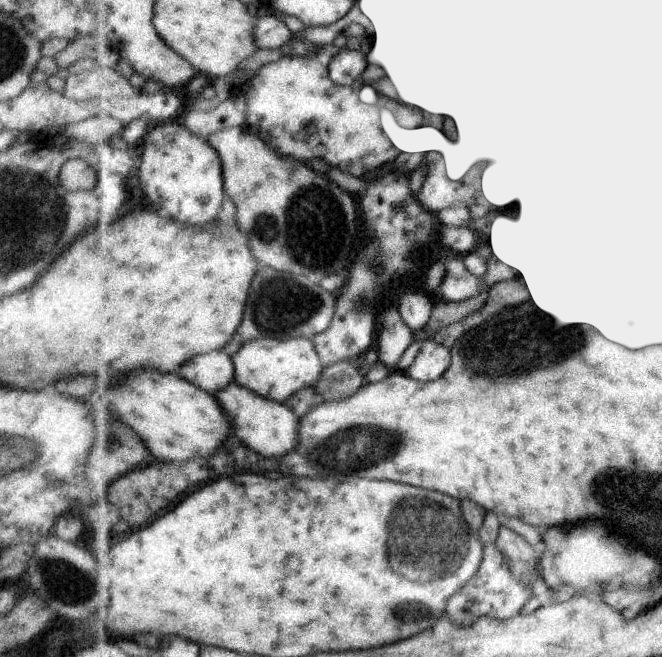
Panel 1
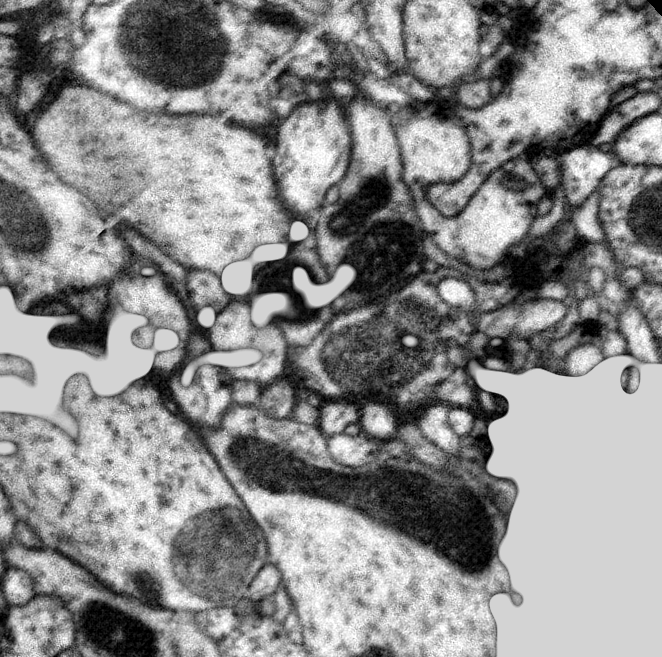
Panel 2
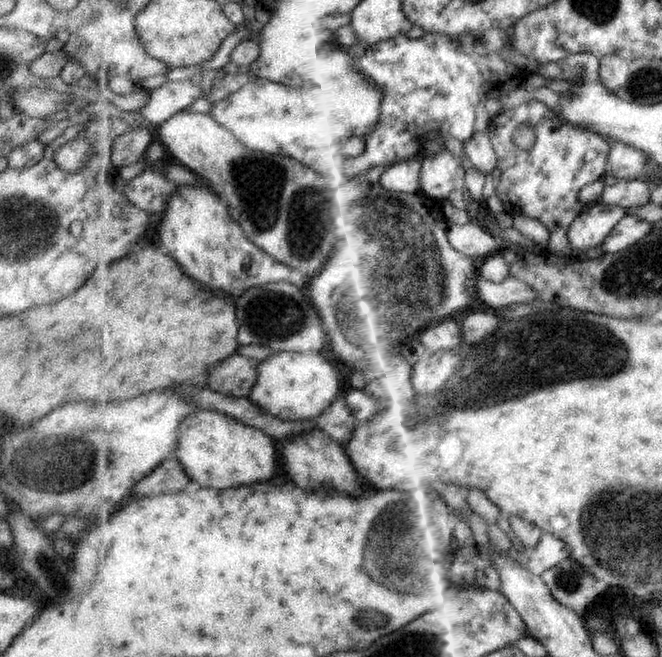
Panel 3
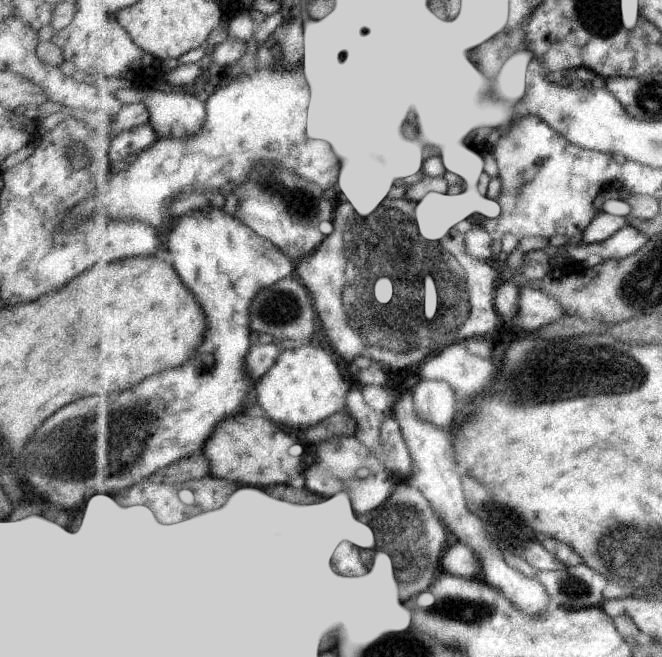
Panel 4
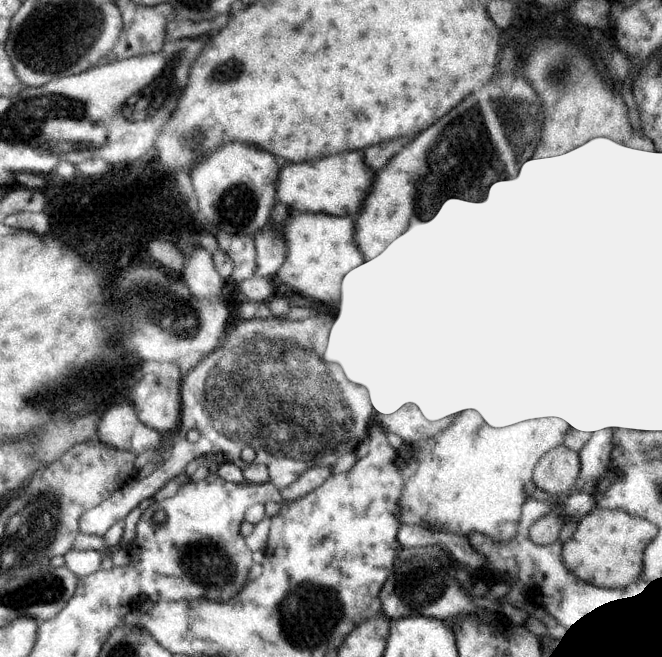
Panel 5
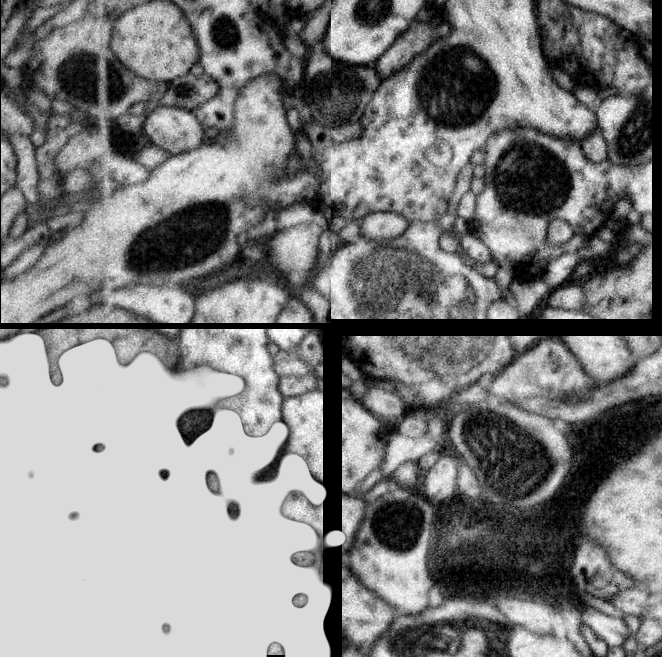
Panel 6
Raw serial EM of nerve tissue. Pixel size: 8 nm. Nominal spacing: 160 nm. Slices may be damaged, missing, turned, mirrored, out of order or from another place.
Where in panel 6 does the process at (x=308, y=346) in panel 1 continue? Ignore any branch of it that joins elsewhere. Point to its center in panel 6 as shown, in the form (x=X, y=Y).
(x=347, y=443)

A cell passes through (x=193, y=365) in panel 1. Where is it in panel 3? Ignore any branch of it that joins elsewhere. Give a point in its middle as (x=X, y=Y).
(x=236, y=377)

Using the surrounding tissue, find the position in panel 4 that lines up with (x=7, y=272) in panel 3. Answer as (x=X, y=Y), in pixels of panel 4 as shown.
(x=5, y=263)

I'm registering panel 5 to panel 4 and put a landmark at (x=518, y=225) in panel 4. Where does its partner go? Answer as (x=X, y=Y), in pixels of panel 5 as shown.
(x=200, y=497)

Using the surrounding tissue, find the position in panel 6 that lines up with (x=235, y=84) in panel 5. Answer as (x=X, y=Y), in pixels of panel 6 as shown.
(x=347, y=626)

